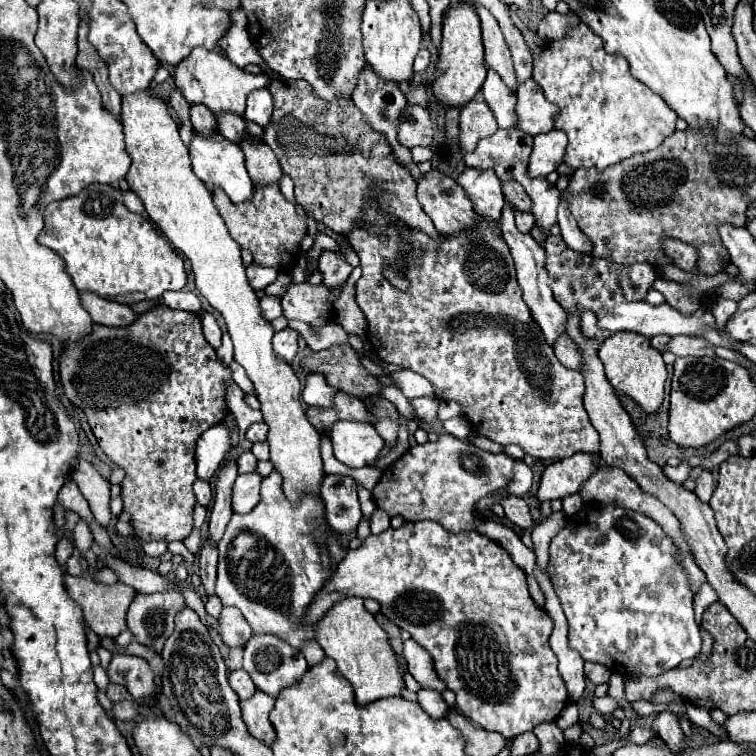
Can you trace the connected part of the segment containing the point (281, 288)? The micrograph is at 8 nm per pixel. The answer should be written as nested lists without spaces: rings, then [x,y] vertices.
[[[281,273],[281,275],[273,281],[273,285],[269,285],[269,287],[265,289],[265,295],[269,295],[269,297],[281,297],[281,295],[285,293],[285,289],[287,289],[289,283],[291,283],[291,275]]]

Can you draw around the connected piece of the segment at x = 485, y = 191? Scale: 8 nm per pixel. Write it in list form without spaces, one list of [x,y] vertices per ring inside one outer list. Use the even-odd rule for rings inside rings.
[[[467,167],[457,183],[463,187],[467,197],[473,201],[473,209],[483,219],[499,221],[505,197],[501,193],[501,181],[495,171],[483,171],[477,167]]]

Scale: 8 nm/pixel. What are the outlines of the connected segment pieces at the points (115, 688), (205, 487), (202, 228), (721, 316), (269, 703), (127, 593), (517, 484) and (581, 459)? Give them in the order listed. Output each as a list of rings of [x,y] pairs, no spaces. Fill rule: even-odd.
[[[109,683],[109,687],[107,687],[107,697],[115,703],[115,701],[123,701],[123,699],[127,699],[127,697],[129,697],[129,693],[127,693],[127,689],[125,689],[123,685]]]
[[[195,479],[195,483],[193,483],[193,489],[195,489],[195,497],[197,497],[197,501],[201,503],[201,505],[209,505],[209,501],[211,501],[211,485],[209,485],[209,481],[203,481],[203,479]]]
[[[149,89],[121,95],[121,123],[123,123],[123,133],[125,133],[125,151],[131,157],[131,167],[125,177],[129,183],[129,189],[139,195],[149,219],[155,221],[157,227],[163,231],[163,235],[191,261],[197,289],[203,293],[203,297],[207,297],[211,307],[223,315],[229,335],[231,335],[231,341],[235,345],[235,361],[245,369],[247,377],[253,381],[255,395],[261,403],[263,421],[269,427],[267,443],[271,447],[271,463],[275,465],[275,471],[283,477],[285,497],[291,501],[291,505],[299,505],[299,501],[303,501],[303,497],[307,497],[307,495],[321,499],[319,491],[321,491],[321,483],[325,477],[323,459],[321,459],[321,435],[307,421],[307,415],[301,405],[301,383],[299,383],[297,375],[293,373],[293,369],[287,363],[275,359],[275,353],[271,347],[273,329],[271,329],[271,323],[261,319],[259,299],[257,299],[255,291],[249,287],[249,281],[245,277],[241,249],[231,239],[217,207],[213,205],[211,191],[207,189],[207,185],[201,179],[197,179],[193,175],[191,165],[189,165],[187,147],[179,137],[179,125],[169,115],[167,103],[161,97],[153,95]]]
[[[717,297],[715,303],[713,303],[713,315],[715,315],[715,325],[719,327],[717,331],[721,333],[721,337],[728,337],[725,333],[725,325],[727,325],[728,319],[731,319],[731,315],[737,311],[737,303],[735,301],[729,301],[729,299],[723,299],[723,297]]]
[[[255,691],[255,695],[247,701],[241,701],[241,709],[243,709],[243,721],[249,729],[251,735],[255,735],[257,739],[265,741],[267,745],[273,743],[275,739],[275,729],[269,723],[269,711],[273,709],[275,699],[263,691]]]
[[[65,573],[65,587],[67,587],[67,593],[71,595],[71,599],[81,605],[83,615],[87,615],[87,625],[97,635],[115,639],[121,631],[127,629],[125,615],[127,615],[127,609],[129,609],[133,597],[135,597],[135,589],[131,589],[123,583],[101,585],[101,583],[95,583],[91,577],[73,577],[69,573]]]
[[[515,459],[515,469],[513,469],[513,477],[507,485],[507,491],[517,497],[523,497],[531,489],[531,479],[533,479],[533,475],[531,475],[529,465],[525,461]]]
[[[575,453],[569,459],[559,459],[555,463],[545,465],[541,483],[537,489],[537,499],[543,503],[543,501],[563,499],[567,495],[577,493],[581,483],[595,469],[597,469],[597,463],[589,453]]]

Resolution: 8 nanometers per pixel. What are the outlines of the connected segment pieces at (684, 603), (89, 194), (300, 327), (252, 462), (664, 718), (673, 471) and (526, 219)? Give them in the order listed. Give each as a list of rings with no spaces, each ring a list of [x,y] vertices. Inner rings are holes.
[[[593,503],[593,505],[585,505],[577,515],[567,517],[565,527],[553,537],[551,545],[549,545],[549,565],[553,567],[549,579],[551,585],[561,601],[561,607],[567,615],[567,623],[569,623],[569,647],[579,651],[579,655],[585,661],[595,661],[605,665],[607,669],[611,669],[613,673],[619,673],[623,677],[631,677],[631,675],[645,675],[645,677],[659,677],[669,669],[675,669],[683,659],[693,659],[701,653],[701,627],[695,621],[695,613],[693,613],[693,591],[689,585],[689,575],[681,565],[681,555],[677,545],[673,543],[673,539],[663,531],[663,527],[653,521],[651,517],[647,517],[645,513],[639,511],[631,511],[625,509],[621,505],[601,505],[601,503]]]
[[[93,183],[79,195],[67,197],[63,201],[53,201],[43,211],[45,227],[39,235],[39,243],[53,249],[63,261],[69,277],[79,291],[93,291],[103,297],[115,297],[119,303],[137,303],[143,299],[159,299],[165,291],[181,291],[187,283],[185,259],[175,253],[171,243],[155,229],[155,225],[131,213],[123,203],[123,191],[113,185]]]
[[[289,320],[288,326],[299,331],[313,351],[321,351],[339,343],[349,343],[349,333],[345,333],[345,329],[335,323],[327,323],[319,333],[315,333],[311,325],[299,320]]]
[[[245,451],[237,459],[237,465],[239,465],[239,473],[251,473],[257,467],[257,459],[255,459],[255,455],[251,451]]]
[[[663,711],[655,715],[653,719],[653,729],[655,733],[665,741],[665,745],[671,751],[679,751],[679,745],[683,745],[683,731],[679,727],[679,717],[671,711]]]
[[[681,461],[677,467],[669,467],[669,465],[665,465],[663,471],[665,471],[665,475],[667,475],[671,481],[683,483],[683,481],[689,477],[689,473],[691,473],[691,465],[689,465],[687,461]]]
[[[515,211],[515,223],[517,223],[517,229],[521,233],[529,233],[531,227],[535,225],[535,219],[531,213],[525,213],[525,211]]]

